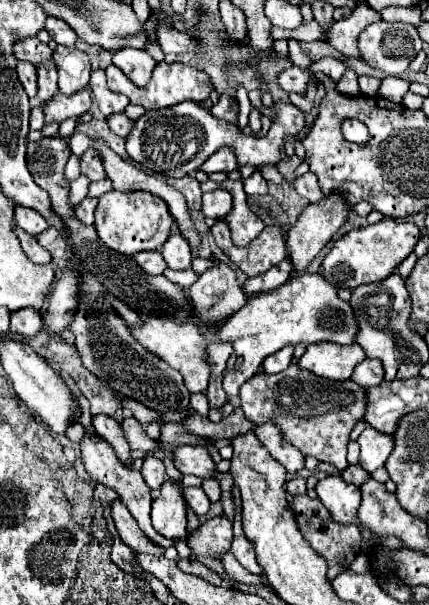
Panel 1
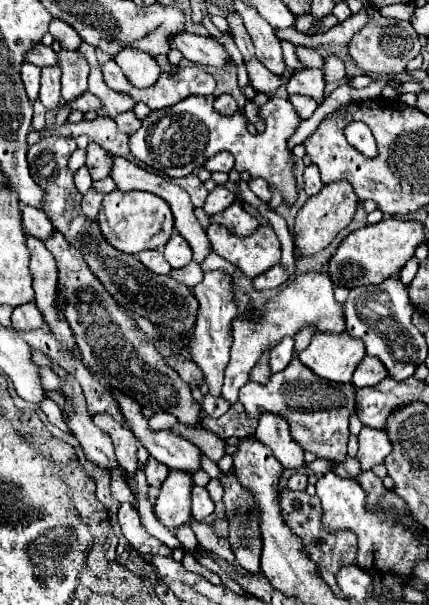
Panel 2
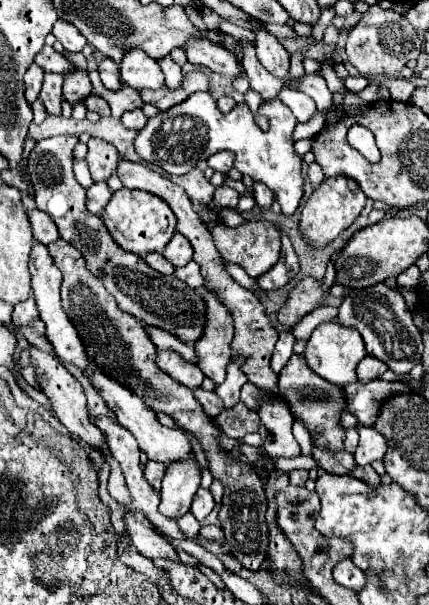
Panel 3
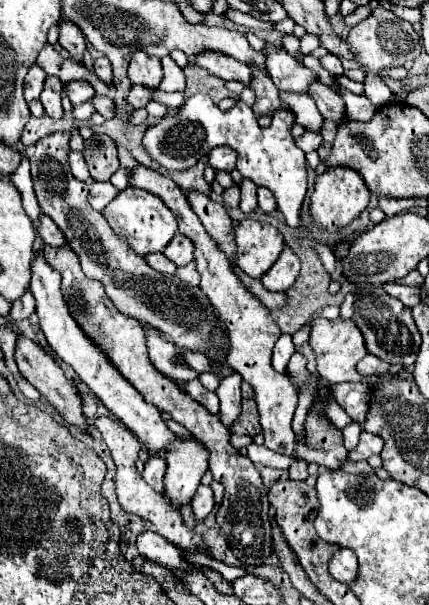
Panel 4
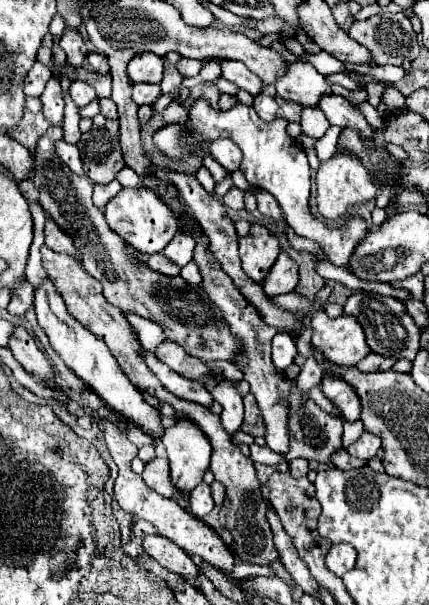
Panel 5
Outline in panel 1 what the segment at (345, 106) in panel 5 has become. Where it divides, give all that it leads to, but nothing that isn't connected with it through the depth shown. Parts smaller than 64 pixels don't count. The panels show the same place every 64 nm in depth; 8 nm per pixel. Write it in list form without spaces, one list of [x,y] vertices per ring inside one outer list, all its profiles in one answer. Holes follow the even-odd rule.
[[[290,66],[284,72],[278,74],[278,86],[286,92],[306,92],[306,84],[312,78],[312,74],[300,70],[298,66]]]

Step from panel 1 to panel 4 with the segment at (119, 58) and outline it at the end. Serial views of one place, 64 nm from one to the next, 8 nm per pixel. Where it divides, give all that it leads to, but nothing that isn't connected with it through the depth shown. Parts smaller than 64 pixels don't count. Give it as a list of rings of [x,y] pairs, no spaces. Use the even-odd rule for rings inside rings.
[[[134,52],[128,64],[128,78],[132,84],[140,84],[152,90],[158,88],[162,82],[160,58],[148,56],[146,52]]]

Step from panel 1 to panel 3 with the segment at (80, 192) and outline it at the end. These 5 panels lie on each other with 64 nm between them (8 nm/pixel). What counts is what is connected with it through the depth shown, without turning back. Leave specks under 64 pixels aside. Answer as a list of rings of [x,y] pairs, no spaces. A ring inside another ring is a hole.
[[[86,160],[74,162],[74,176],[76,176],[78,184],[82,184],[82,188],[84,188],[84,190],[88,190],[88,188],[92,186],[92,178],[90,178],[90,170],[88,170]]]

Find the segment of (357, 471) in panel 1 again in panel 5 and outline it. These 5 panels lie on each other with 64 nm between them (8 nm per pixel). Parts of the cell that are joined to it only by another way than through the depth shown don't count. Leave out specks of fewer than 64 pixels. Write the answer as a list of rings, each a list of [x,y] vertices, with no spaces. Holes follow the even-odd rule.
[[[296,380],[292,388],[292,398],[290,398],[290,420],[288,420],[288,430],[290,430],[290,450],[286,454],[288,462],[294,458],[306,458],[306,460],[318,460],[322,464],[332,464],[332,454],[342,450],[342,420],[336,416],[330,416],[320,410],[320,406],[312,400],[306,404],[300,404],[300,394],[296,390]]]

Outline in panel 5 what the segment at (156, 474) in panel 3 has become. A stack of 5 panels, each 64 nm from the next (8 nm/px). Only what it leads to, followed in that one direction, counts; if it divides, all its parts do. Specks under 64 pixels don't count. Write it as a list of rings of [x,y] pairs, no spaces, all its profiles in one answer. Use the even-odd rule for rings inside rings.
[[[156,456],[154,460],[146,462],[142,478],[152,490],[156,490],[162,496],[168,496],[168,498],[178,498],[180,496],[180,494],[176,494],[176,488],[170,484],[170,468],[168,468],[166,458]]]

